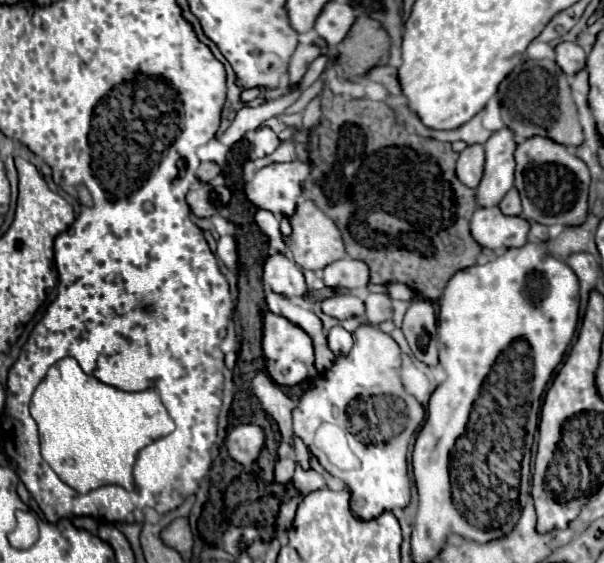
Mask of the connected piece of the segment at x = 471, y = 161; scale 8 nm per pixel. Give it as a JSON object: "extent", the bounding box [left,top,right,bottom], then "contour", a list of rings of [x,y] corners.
{"extent":[456,144,484,188],"contour":[[[482,144],[466,146],[460,152],[460,158],[456,164],[456,176],[468,188],[478,188],[482,174],[484,174],[484,146]]]}

